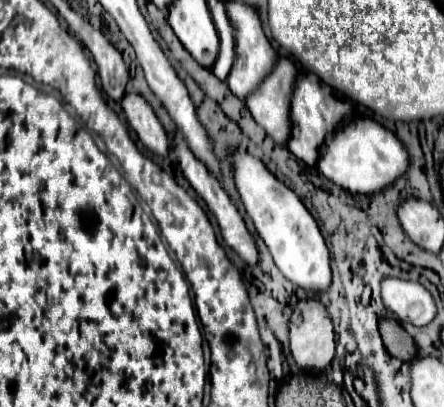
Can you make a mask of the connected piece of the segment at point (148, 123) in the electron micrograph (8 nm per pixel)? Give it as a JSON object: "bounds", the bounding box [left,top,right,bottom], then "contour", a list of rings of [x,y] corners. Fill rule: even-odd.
{"bounds":[122,94,170,158],"contour":[[[126,94],[122,98],[122,110],[132,130],[136,130],[140,142],[154,154],[166,158],[170,152],[170,140],[154,114],[152,106],[140,94]]]}

